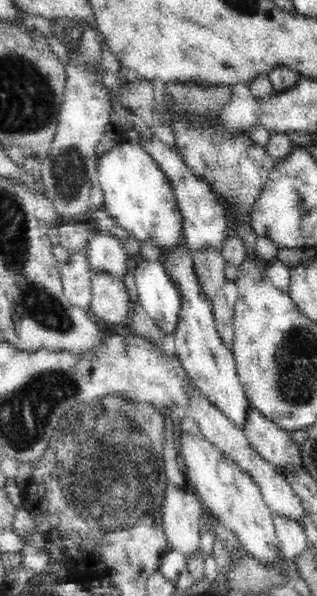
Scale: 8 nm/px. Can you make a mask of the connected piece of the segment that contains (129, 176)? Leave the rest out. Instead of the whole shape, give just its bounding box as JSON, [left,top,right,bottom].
[95,139,187,252]

